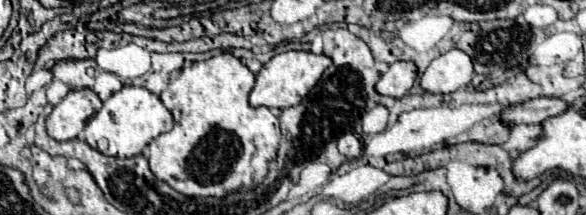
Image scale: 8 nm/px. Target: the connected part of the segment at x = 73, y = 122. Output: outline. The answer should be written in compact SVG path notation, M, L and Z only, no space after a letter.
M90 88L70 90L46 118L46 130L60 142L76 138L84 130L88 118L92 118L100 108L102 100Z

